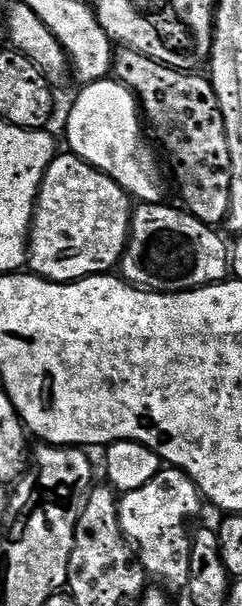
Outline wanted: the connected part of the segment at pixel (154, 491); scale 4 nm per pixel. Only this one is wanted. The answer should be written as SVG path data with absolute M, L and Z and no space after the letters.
M161 468L149 484L133 488L119 499L121 532L127 537L135 557L144 568L151 566L180 566L190 564L193 531L187 525L202 512L205 499L195 481L183 470Z

